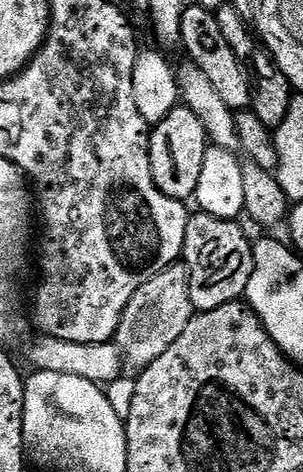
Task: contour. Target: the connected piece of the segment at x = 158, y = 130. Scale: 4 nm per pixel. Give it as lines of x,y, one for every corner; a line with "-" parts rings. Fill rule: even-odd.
177,105
162,122
151,128
148,137
150,153
150,169
154,177
154,185
166,197
188,201
195,196
198,189
198,176
202,173
202,157
206,157
206,149
210,140
202,121
188,107

